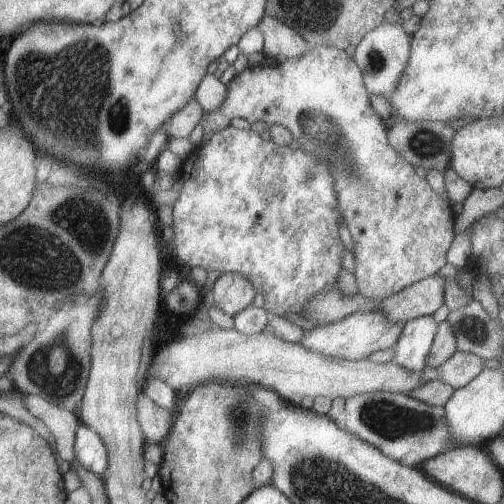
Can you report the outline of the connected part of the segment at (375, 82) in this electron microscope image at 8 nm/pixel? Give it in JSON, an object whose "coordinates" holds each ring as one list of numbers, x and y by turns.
{"coordinates":[[384,22,381,26,368,32,355,48,355,62,363,75,368,93,389,96,396,89,403,71,406,69,410,54,412,35,406,34,402,24]]}

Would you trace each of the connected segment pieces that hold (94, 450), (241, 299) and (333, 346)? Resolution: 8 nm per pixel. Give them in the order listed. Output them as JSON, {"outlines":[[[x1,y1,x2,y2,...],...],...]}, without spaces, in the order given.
{"outlines":[[[84,423,76,430,76,459,83,468,100,478,108,467,105,445,100,436]],[[233,273,222,274,211,292,214,306,232,318,251,306,257,294,247,279]],[[379,309,357,311,344,319,309,328,300,344,330,357,360,361,366,359,372,352,394,347,402,335,405,324,406,322,401,321,391,323,391,320]]]}

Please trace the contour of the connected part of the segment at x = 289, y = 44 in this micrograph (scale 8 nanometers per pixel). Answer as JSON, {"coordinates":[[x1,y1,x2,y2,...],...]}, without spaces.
{"coordinates":[[265,14,257,28,264,36,263,53,268,57,285,56,287,59,298,59,310,48,310,44,294,29,286,27,272,16]]}

